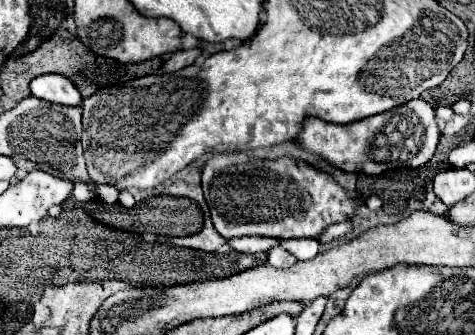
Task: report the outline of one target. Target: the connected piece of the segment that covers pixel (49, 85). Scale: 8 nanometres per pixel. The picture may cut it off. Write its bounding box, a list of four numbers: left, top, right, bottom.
[30,73,82,105]

